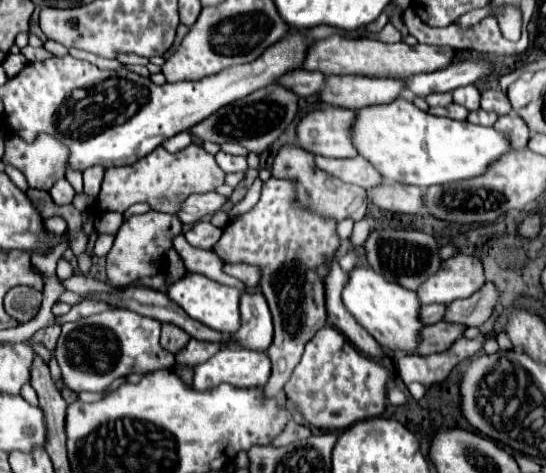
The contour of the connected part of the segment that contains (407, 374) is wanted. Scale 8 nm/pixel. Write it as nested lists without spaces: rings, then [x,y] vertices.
[[[458,338],[448,350],[430,356],[400,356],[398,372],[406,384],[420,382],[422,386],[430,386],[446,380],[450,370],[470,356],[474,356],[482,348],[480,342]]]

